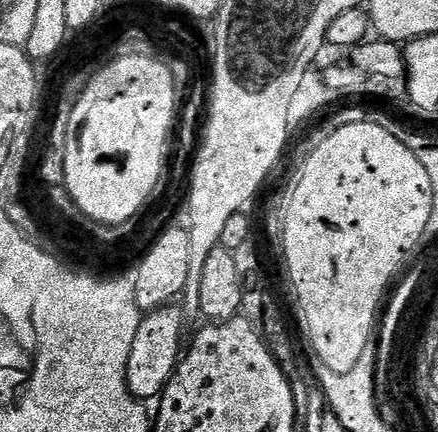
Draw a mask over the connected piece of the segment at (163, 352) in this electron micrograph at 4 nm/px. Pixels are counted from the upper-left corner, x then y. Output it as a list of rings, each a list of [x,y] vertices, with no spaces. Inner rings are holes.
[[[177,306],[157,308],[154,312],[142,315],[141,325],[131,346],[131,358],[127,370],[127,386],[136,400],[156,401],[169,384],[183,355],[181,339],[185,336],[186,313]]]

